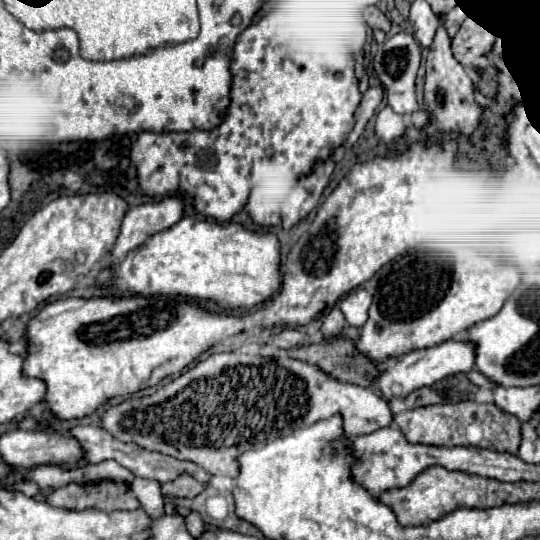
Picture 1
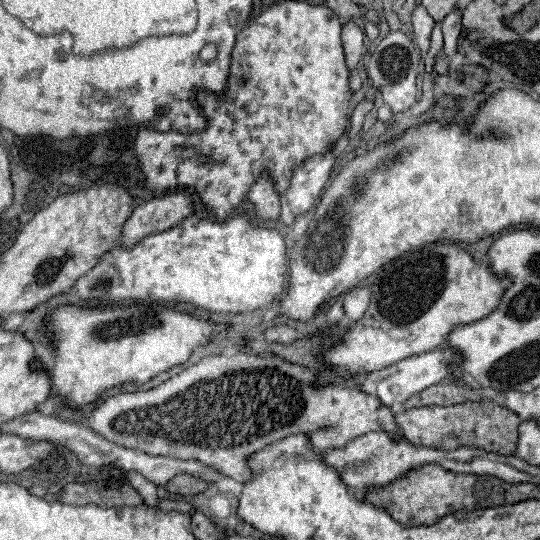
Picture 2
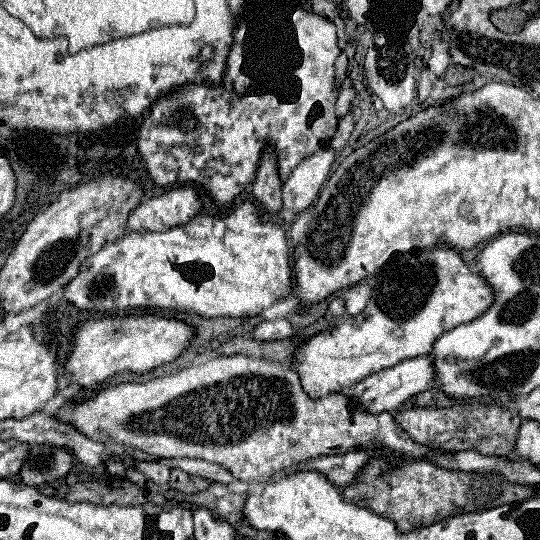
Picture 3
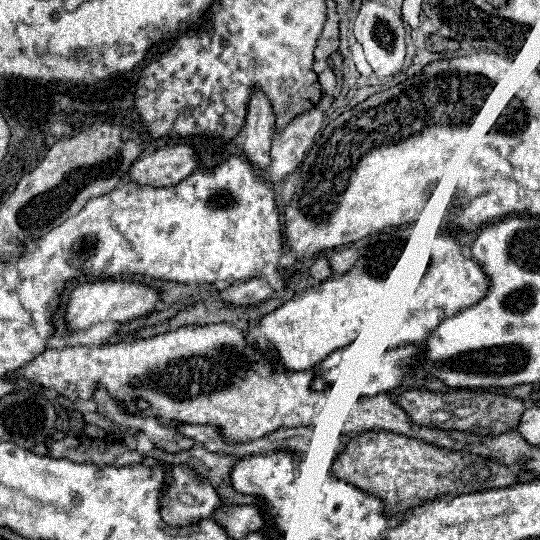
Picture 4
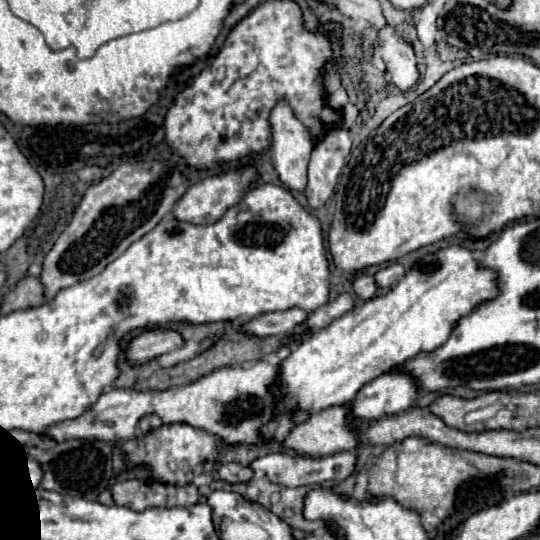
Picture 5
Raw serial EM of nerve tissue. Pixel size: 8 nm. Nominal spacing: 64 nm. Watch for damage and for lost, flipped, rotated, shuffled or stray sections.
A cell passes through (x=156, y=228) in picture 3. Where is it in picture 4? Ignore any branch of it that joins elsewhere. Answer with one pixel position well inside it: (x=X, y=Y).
(x=168, y=167)

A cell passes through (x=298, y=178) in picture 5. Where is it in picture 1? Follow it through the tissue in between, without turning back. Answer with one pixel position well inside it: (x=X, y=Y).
(x=265, y=211)

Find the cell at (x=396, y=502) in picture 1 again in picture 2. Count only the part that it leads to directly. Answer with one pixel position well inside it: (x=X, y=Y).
(x=424, y=497)

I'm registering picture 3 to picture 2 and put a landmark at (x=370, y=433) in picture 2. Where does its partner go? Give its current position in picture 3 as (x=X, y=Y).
(x=370, y=433)

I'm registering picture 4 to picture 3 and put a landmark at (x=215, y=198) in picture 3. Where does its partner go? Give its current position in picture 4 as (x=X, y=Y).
(x=204, y=159)

